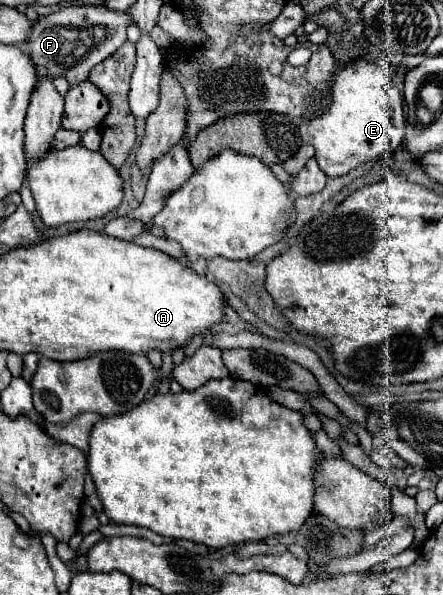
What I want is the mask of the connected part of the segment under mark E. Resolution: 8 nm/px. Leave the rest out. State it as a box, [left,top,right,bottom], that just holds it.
[299,59,405,177]

